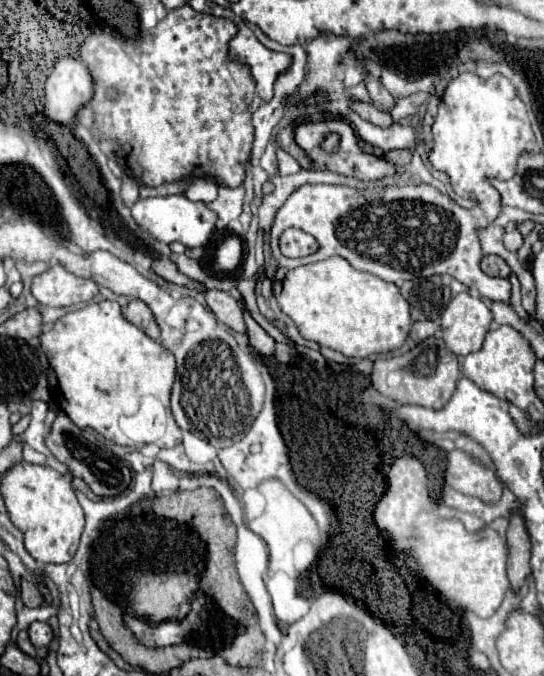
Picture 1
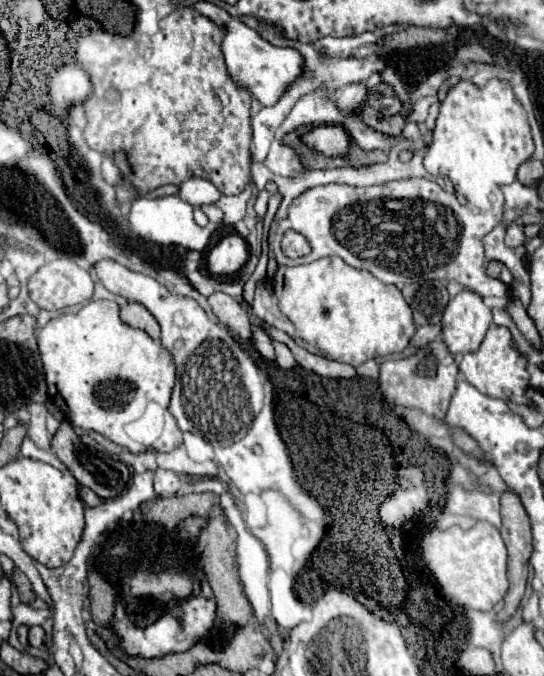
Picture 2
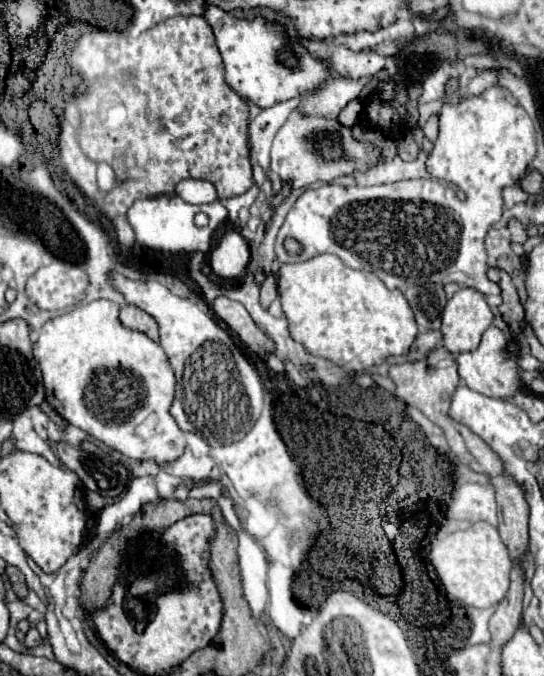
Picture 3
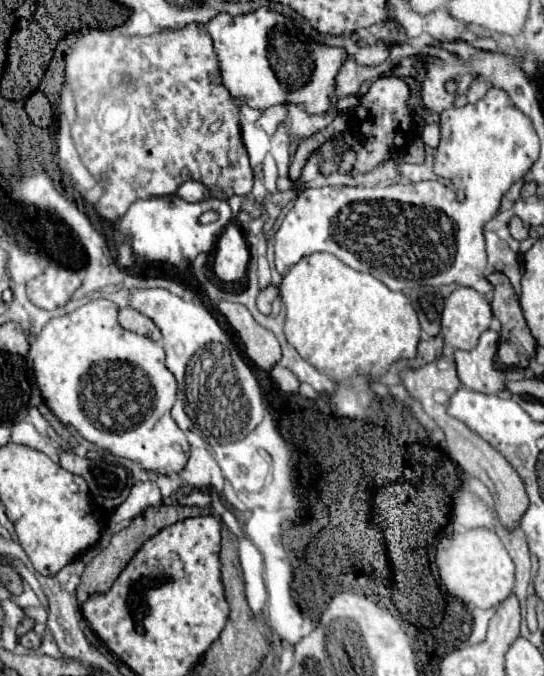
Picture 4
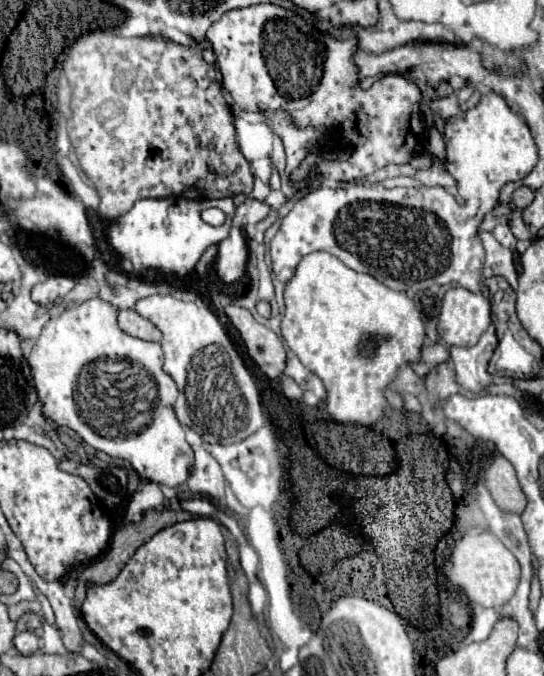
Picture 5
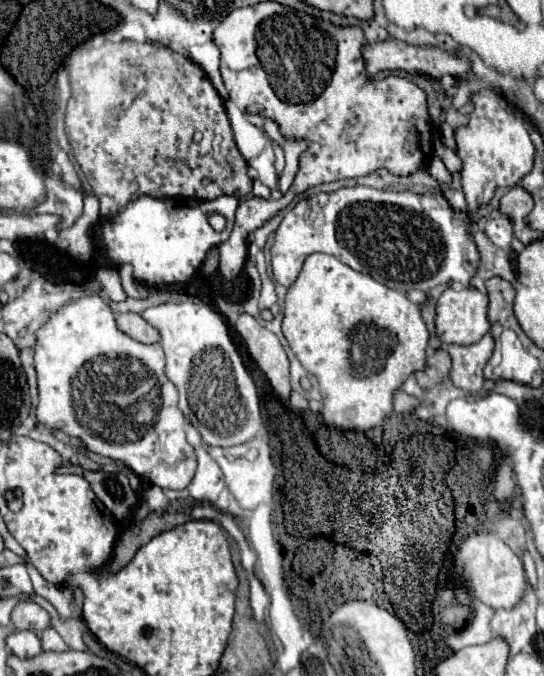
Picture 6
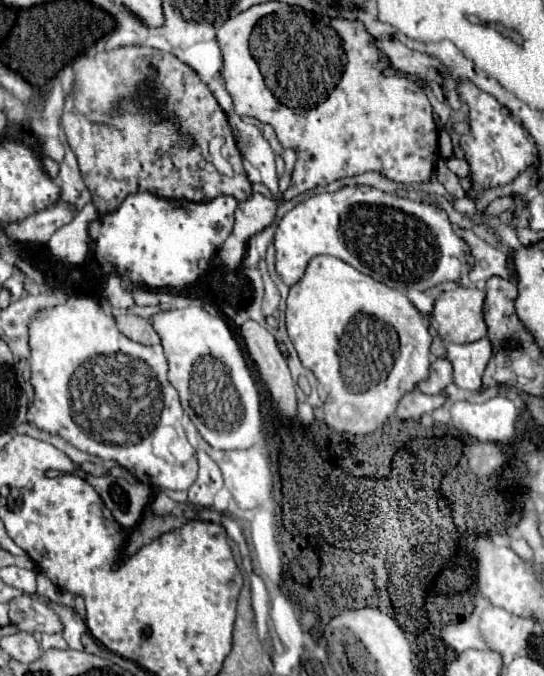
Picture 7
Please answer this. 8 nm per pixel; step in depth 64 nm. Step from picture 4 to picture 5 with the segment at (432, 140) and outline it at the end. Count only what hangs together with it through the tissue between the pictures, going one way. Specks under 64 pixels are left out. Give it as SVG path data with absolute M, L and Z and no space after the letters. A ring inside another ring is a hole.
M436 128L426 130L426 150L430 154L438 156L440 160L444 160L444 140L442 140L442 134Z

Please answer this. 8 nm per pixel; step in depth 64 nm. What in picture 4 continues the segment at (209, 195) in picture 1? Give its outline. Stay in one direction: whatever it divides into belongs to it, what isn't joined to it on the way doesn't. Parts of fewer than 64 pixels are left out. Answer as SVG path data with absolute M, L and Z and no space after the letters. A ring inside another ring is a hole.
M188 180L184 182L178 192L176 192L182 200L188 200L188 202L200 202L200 200L206 200L210 196L208 188L196 180Z

